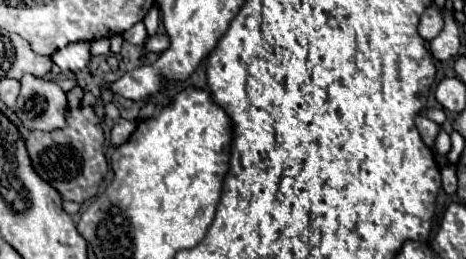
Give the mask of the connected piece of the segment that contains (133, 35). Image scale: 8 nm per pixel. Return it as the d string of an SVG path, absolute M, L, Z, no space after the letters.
M143 23L133 25L131 29L127 29L127 33L121 33L121 35L123 35L123 39L129 41L129 43L143 43L145 37L147 37L147 33L145 33L145 25L143 25Z

